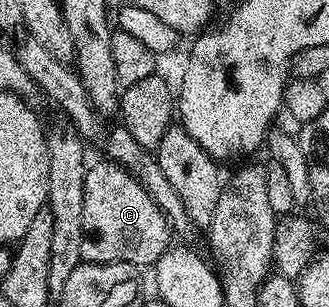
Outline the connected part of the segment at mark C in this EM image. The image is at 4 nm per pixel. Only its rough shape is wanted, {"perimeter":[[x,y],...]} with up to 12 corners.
{"perimeter":[[115,162],[88,168],[82,262],[149,267],[171,228]]}

